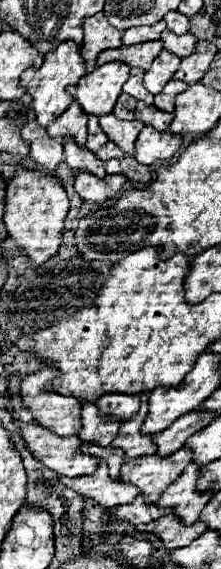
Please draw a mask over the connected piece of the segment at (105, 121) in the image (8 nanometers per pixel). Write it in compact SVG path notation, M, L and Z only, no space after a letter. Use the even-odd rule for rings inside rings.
M112 113L100 117L100 127L110 141L114 141L126 155L134 155L134 141L144 127L140 121L120 121Z

